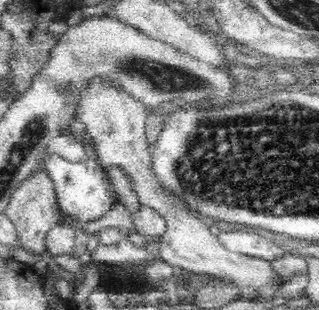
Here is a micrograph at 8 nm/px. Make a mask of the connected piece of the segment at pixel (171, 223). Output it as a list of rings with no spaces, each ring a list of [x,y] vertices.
[[[94,79],[82,91],[82,99],[78,101],[77,121],[82,121],[87,127],[87,134],[93,137],[95,141],[95,149],[100,160],[100,164],[104,167],[118,168],[132,184],[132,191],[136,193],[136,197],[141,205],[152,208],[158,212],[160,217],[164,218],[166,222],[165,235],[161,238],[159,257],[166,263],[175,266],[180,265],[182,269],[188,269],[191,273],[208,273],[217,278],[228,278],[236,282],[242,287],[260,287],[260,289],[268,285],[270,281],[273,282],[276,277],[276,271],[270,264],[271,261],[265,259],[258,259],[256,257],[247,256],[241,253],[233,253],[222,242],[218,235],[213,235],[212,231],[205,223],[205,220],[200,216],[194,215],[190,208],[182,206],[179,199],[175,199],[174,195],[168,194],[160,187],[156,181],[155,175],[152,173],[152,160],[150,153],[150,146],[148,146],[148,137],[146,136],[146,120],[149,116],[147,107],[134,99],[132,95],[128,95],[125,91],[121,91],[116,85],[109,83],[109,80]]]

